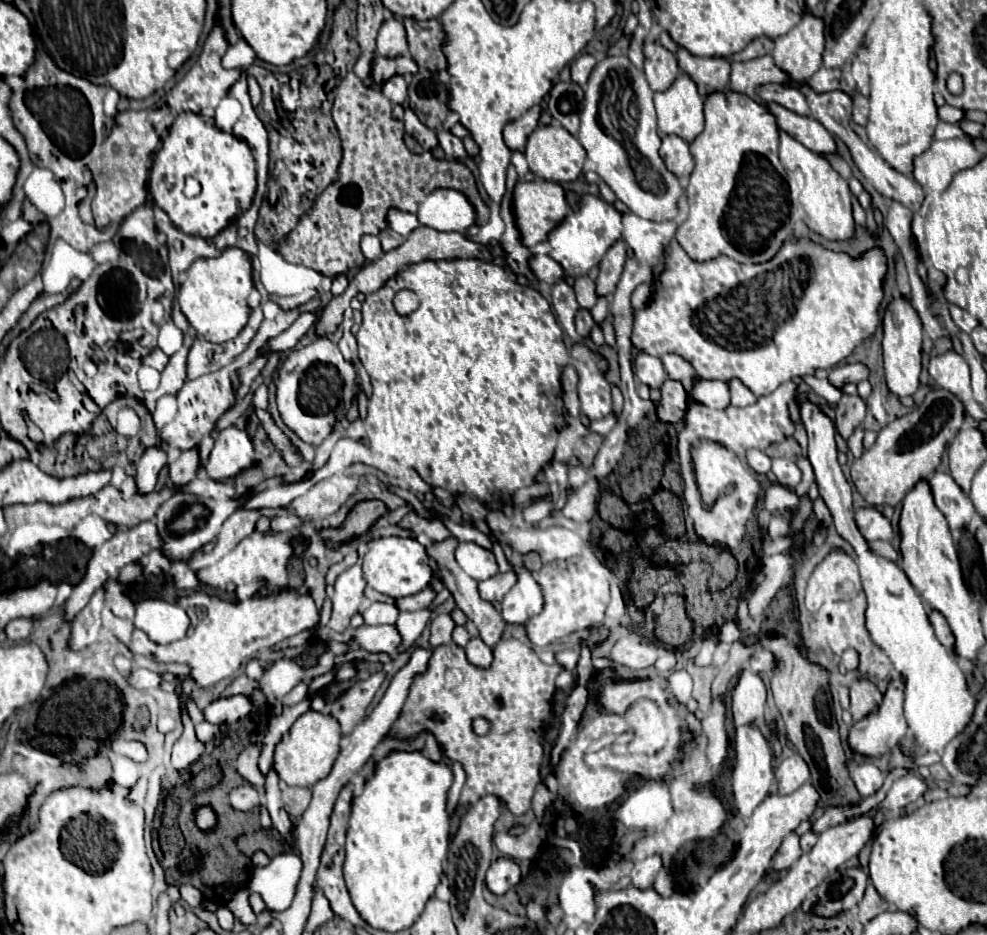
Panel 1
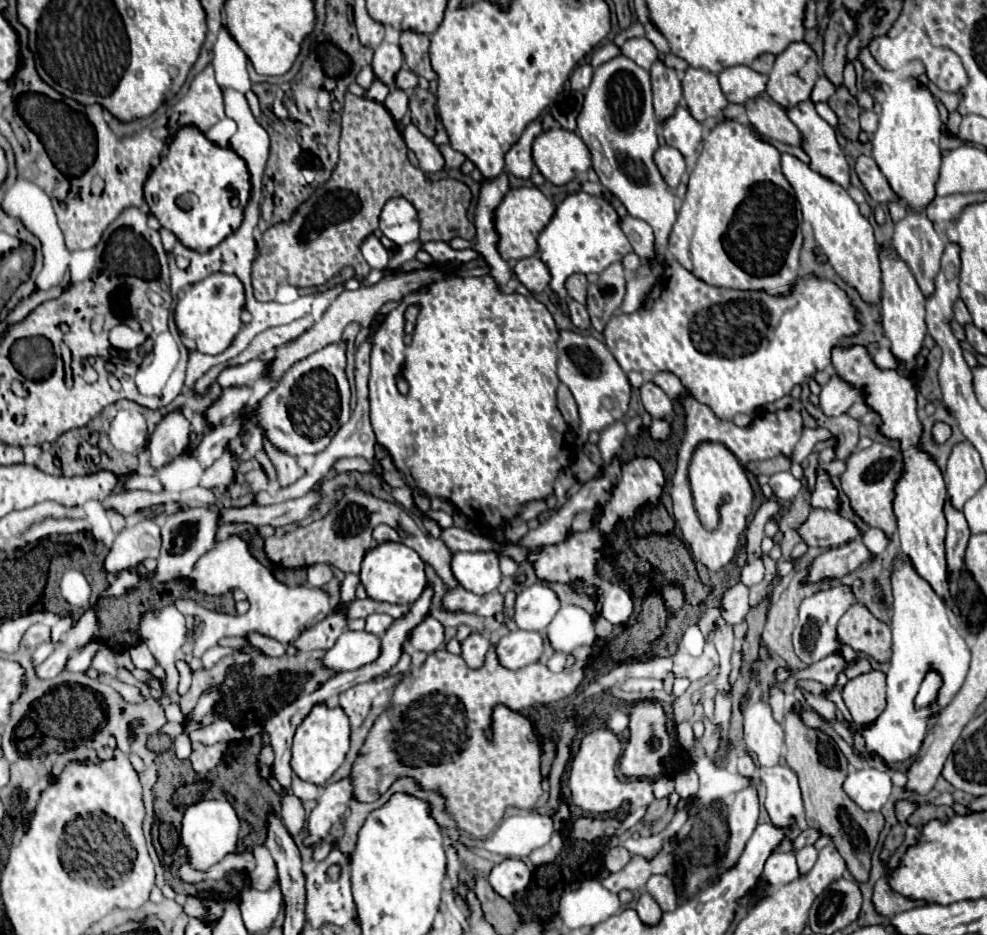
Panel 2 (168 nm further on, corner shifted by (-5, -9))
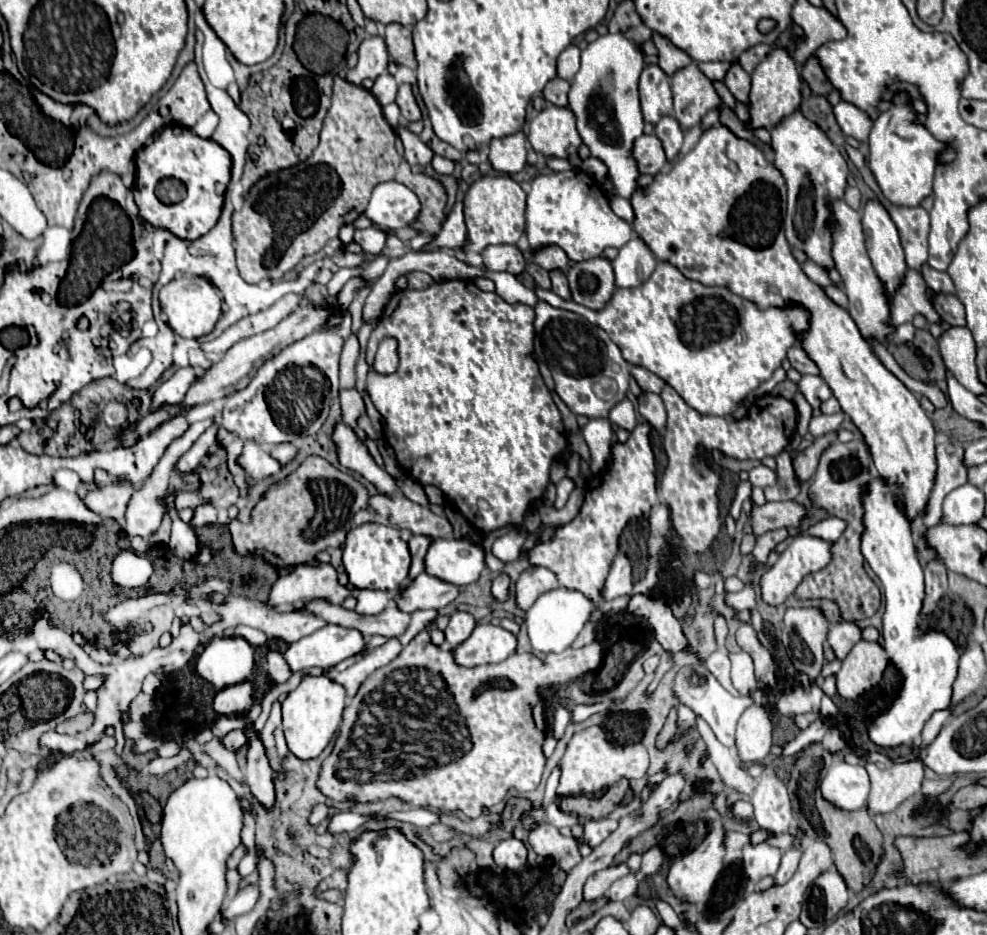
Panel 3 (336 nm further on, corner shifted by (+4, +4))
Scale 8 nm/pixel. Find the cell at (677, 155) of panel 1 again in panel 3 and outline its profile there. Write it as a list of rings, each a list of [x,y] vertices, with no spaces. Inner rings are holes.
[[[640,135],[634,141],[634,157],[644,175],[656,175],[668,163],[662,141],[656,135]]]

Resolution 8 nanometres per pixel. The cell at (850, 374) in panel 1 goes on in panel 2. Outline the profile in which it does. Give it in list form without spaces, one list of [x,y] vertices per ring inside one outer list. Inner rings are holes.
[[[833,374],[829,384],[825,384],[821,388],[819,404],[821,404],[823,414],[827,414],[827,416],[841,416],[841,414],[845,414],[851,408],[851,404],[857,398],[859,398],[857,390],[851,384],[847,384],[845,380],[839,380]]]

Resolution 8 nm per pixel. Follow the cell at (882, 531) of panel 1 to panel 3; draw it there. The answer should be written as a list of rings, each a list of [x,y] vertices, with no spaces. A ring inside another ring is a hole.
[[[778,501],[778,503],[764,503],[762,507],[752,507],[752,527],[754,535],[764,535],[766,531],[780,529],[780,527],[800,527],[802,521],[808,517],[804,505],[796,501]]]

